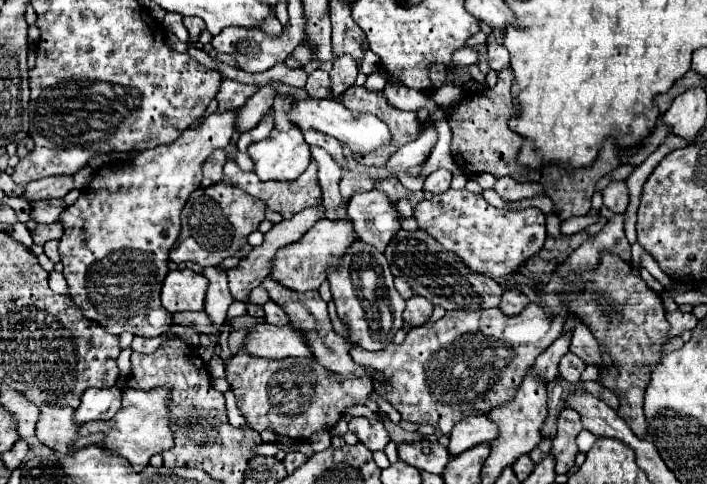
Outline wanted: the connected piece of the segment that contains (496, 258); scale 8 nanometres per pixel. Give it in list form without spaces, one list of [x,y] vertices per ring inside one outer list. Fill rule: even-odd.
[[[449,189],[431,199],[423,199],[413,217],[419,229],[425,229],[443,247],[457,253],[471,271],[479,271],[491,279],[505,277],[517,271],[529,257],[541,251],[545,243],[545,215],[541,209],[529,207],[523,211],[507,211],[489,205],[481,195],[467,189]]]

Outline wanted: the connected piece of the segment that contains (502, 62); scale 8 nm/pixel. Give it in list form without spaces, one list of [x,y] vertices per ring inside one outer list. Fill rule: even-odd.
[[[489,43],[487,45],[487,63],[493,71],[501,71],[505,67],[509,67],[509,53],[503,45],[499,43]]]

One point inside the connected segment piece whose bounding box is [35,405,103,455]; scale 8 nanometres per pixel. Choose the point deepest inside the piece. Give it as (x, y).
(55, 429)

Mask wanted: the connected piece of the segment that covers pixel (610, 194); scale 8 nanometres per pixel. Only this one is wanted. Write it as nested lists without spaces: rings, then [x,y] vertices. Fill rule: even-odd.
[[[613,181],[603,189],[603,203],[613,213],[625,213],[629,205],[629,191],[623,181]]]

